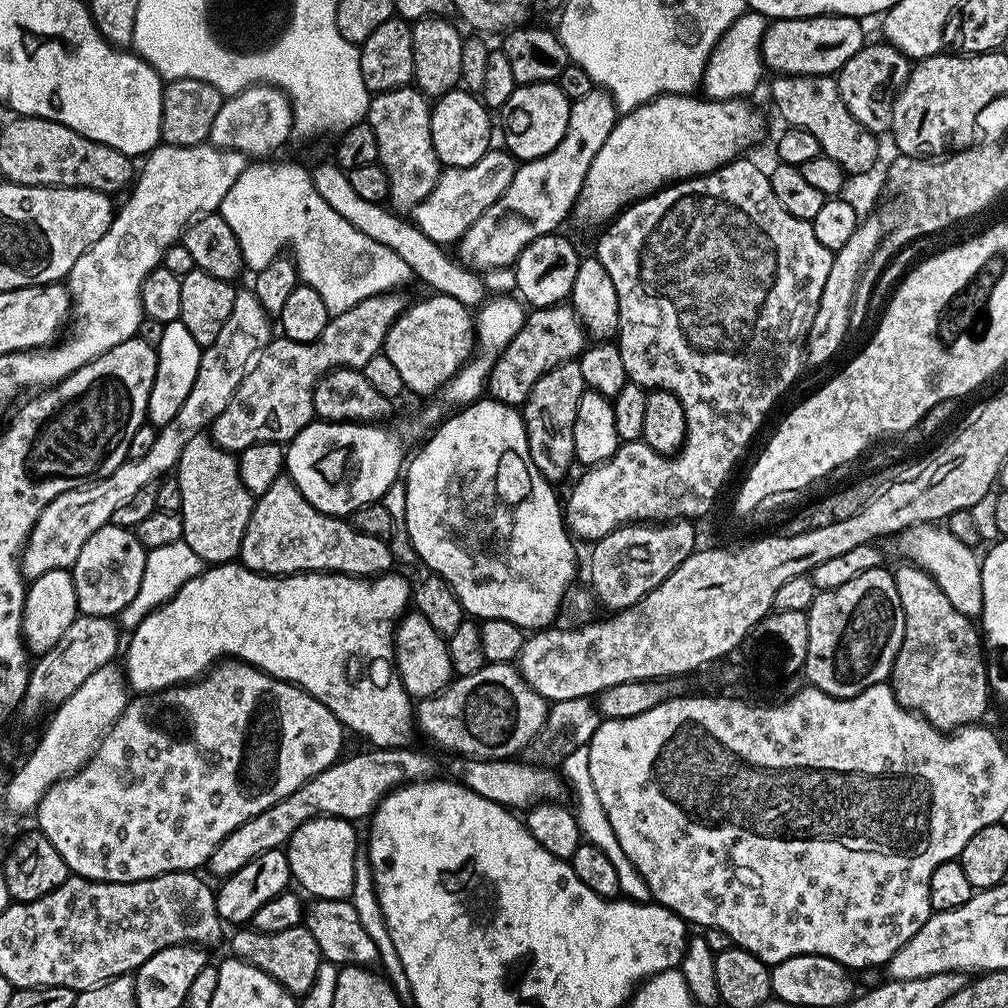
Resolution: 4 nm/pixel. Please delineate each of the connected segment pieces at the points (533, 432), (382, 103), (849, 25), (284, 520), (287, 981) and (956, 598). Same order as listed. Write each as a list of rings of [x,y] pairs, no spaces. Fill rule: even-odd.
[[[567,360],[554,366],[554,370],[546,370],[546,374],[534,382],[530,398],[522,405],[530,458],[534,458],[534,466],[538,466],[547,480],[559,482],[574,465],[574,418],[578,418],[578,402],[585,391],[582,366],[576,360]]]
[[[415,86],[377,92],[369,99],[366,122],[374,130],[374,138],[378,141],[378,162],[382,166],[382,170],[386,170],[386,178],[390,178],[388,200],[393,209],[415,210],[427,198],[430,190],[434,190],[434,186],[438,182],[442,165],[434,150],[434,138],[430,134],[431,117],[432,109],[429,97]]]
[[[795,16],[789,20],[773,19],[762,38],[762,58],[769,73],[781,76],[832,76],[866,43],[864,28],[855,16]]]
[[[282,474],[252,505],[250,522],[242,538],[239,563],[251,572],[263,572],[274,576],[291,576],[298,572],[338,572],[342,576],[383,576],[393,571],[394,557],[389,541],[370,538],[352,528],[347,519],[328,516],[320,512],[298,490],[287,474]]]
[[[251,926],[241,927],[232,936],[231,955],[244,960],[250,966],[270,974],[281,986],[297,998],[302,998],[314,986],[314,978],[318,974],[322,957],[318,950],[318,942],[314,942],[314,934],[310,934],[307,926],[294,930],[281,930],[279,934],[266,934]]]
[[[915,524],[895,537],[894,542],[900,547],[905,561],[911,562],[924,572],[928,572],[938,582],[942,594],[950,598],[954,610],[958,610],[969,618],[979,617],[984,608],[982,602],[982,574],[980,565],[982,563],[979,555],[970,546],[958,542],[954,534],[948,532],[947,527],[935,524]]]

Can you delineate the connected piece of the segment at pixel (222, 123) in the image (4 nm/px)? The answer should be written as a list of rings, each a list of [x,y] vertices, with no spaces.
[[[253,86],[225,99],[214,117],[214,126],[210,126],[207,143],[241,152],[249,158],[268,158],[292,135],[292,101],[288,94],[280,88]]]

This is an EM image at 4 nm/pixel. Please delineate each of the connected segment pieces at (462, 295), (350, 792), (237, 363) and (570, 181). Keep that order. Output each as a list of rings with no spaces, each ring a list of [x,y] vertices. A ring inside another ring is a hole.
[[[328,160],[328,162],[318,165],[316,168],[313,167],[311,169],[311,175],[313,185],[316,190],[318,190],[318,194],[324,198],[324,201],[326,201],[332,209],[338,212],[340,216],[344,217],[347,222],[350,222],[354,228],[360,230],[362,234],[366,234],[366,236],[372,238],[372,240],[376,240],[376,242],[380,242],[380,244],[384,244],[384,246],[396,252],[396,254],[410,266],[413,277],[415,277],[417,281],[420,279],[422,283],[429,284],[429,286],[432,287],[429,289],[431,289],[433,293],[441,296],[449,296],[450,298],[458,298],[458,302],[465,304],[469,310],[479,309],[480,305],[484,303],[486,297],[489,295],[490,288],[483,275],[477,274],[471,267],[465,266],[454,258],[453,261],[445,253],[447,251],[443,248],[443,245],[434,243],[432,239],[426,237],[426,234],[422,234],[420,228],[417,227],[413,221],[408,220],[408,222],[406,222],[404,219],[398,217],[401,215],[391,212],[385,205],[363,201],[362,198],[359,198],[358,194],[351,189],[349,178],[343,168],[338,167],[333,161]]]
[[[415,747],[402,748],[373,748],[368,752],[356,752],[353,756],[345,755],[326,770],[314,774],[294,794],[282,798],[274,806],[262,810],[254,818],[242,822],[221,844],[208,859],[207,871],[212,871],[219,878],[232,876],[246,862],[258,858],[266,850],[284,848],[288,839],[306,822],[319,816],[333,816],[343,820],[360,822],[360,819],[371,817],[376,808],[386,798],[388,792],[399,788],[401,784],[413,784],[419,780],[430,780],[437,775],[436,760],[424,752],[415,752]]]
[[[251,290],[237,291],[230,318],[226,318],[218,338],[214,338],[214,342],[210,342],[210,346],[200,353],[198,378],[194,378],[194,386],[190,386],[190,394],[186,394],[182,410],[174,414],[166,427],[157,431],[154,446],[150,446],[146,458],[127,459],[122,466],[118,466],[118,470],[114,470],[114,474],[104,480],[96,480],[83,488],[58,494],[58,498],[44,507],[34,530],[28,535],[28,543],[24,545],[24,554],[20,557],[20,567],[25,577],[35,578],[59,568],[71,569],[82,546],[86,546],[86,538],[90,538],[94,530],[109,524],[118,506],[126,506],[126,502],[130,502],[130,498],[134,498],[142,486],[157,483],[161,477],[175,469],[182,450],[186,450],[186,442],[201,435],[215,422],[218,414],[226,410],[230,398],[234,398],[249,368],[268,349],[274,339],[272,328],[274,332],[273,321],[256,295]]]
[[[599,86],[592,87],[590,94],[583,98],[571,101],[570,122],[566,122],[562,142],[558,142],[550,154],[525,160],[517,167],[510,186],[502,190],[502,198],[487,208],[482,218],[459,240],[459,259],[476,270],[507,268],[515,265],[522,250],[526,250],[534,238],[553,235],[559,229],[556,227],[573,213],[586,174],[598,150],[602,150],[602,142],[610,138],[617,119],[618,109],[612,95]]]

